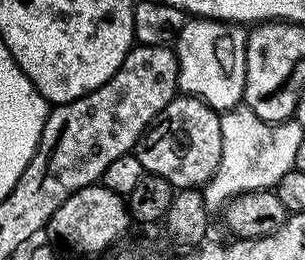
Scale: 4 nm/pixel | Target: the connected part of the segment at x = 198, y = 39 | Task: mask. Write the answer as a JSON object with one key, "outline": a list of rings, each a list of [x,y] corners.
{"outline":[[[186,18],[183,29],[175,40],[177,57],[177,85],[186,95],[193,95],[213,107],[218,113],[230,111],[238,106],[245,97],[245,66],[247,65],[247,41],[249,36],[246,28],[239,23],[224,23],[218,19]]]}

